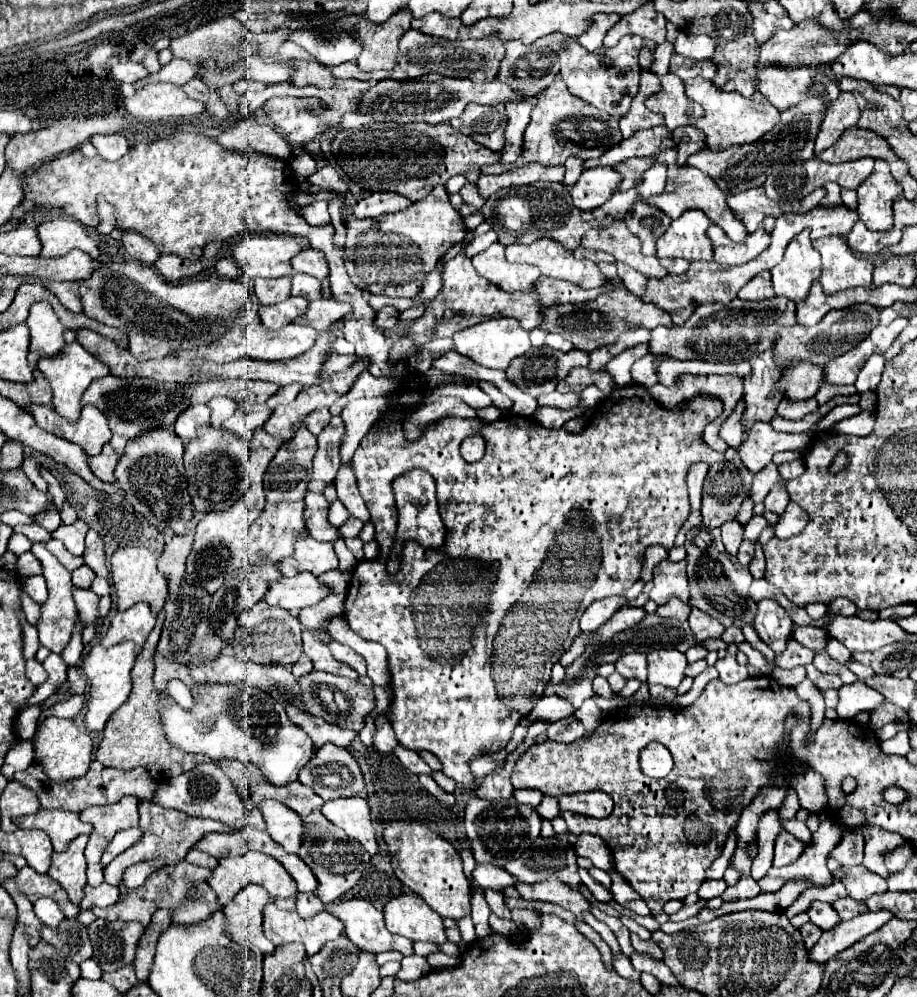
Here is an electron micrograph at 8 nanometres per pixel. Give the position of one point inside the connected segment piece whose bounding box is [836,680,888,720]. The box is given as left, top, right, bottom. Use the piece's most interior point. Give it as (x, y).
(854, 698)

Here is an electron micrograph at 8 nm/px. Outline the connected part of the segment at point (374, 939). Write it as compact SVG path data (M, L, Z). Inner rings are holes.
M348 900L340 904L326 904L326 910L344 922L346 936L360 950L370 954L380 954L386 950L398 950L404 956L414 954L410 940L386 930L384 914L374 902Z

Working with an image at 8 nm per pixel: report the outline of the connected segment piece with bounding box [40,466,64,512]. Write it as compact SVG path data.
M40 466L40 474L46 478L46 482L48 482L48 492L50 492L50 496L52 496L52 502L54 502L56 510L60 512L60 510L62 510L62 504L64 504L64 490L62 490L60 482L58 482L46 468L42 468L42 466Z

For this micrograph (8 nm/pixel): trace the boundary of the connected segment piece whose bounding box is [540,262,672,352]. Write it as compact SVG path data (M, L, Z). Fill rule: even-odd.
M600 262L598 264L602 272L606 272L608 278L612 278L616 282L616 290L600 294L596 300L592 302L580 302L580 304L558 304L558 306L550 306L546 316L544 316L544 324L540 324L540 328L548 330L548 332L558 332L562 334L566 340L570 340L576 348L584 350L584 352L592 352L594 348L600 346L608 346L614 344L622 332L632 330L632 328L656 328L656 326L672 326L670 314L664 312L662 308L658 308L656 304L646 304L642 302L638 296L626 292L620 282L616 272L608 272L608 264Z

